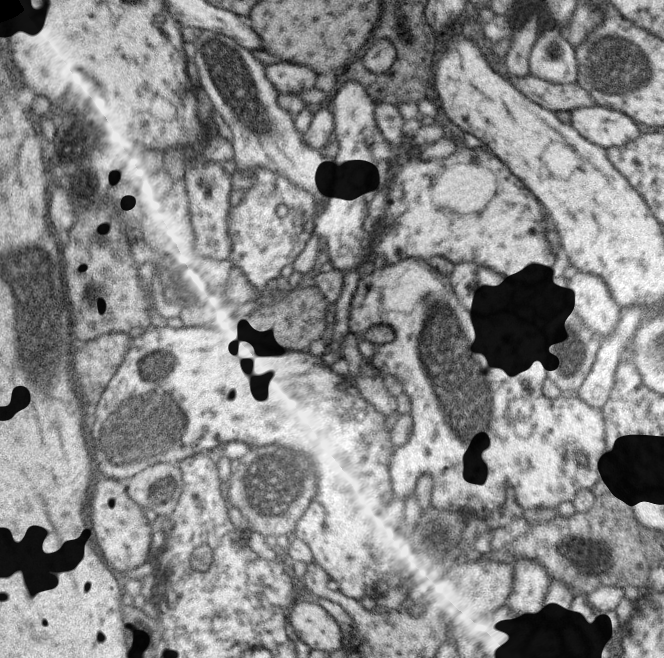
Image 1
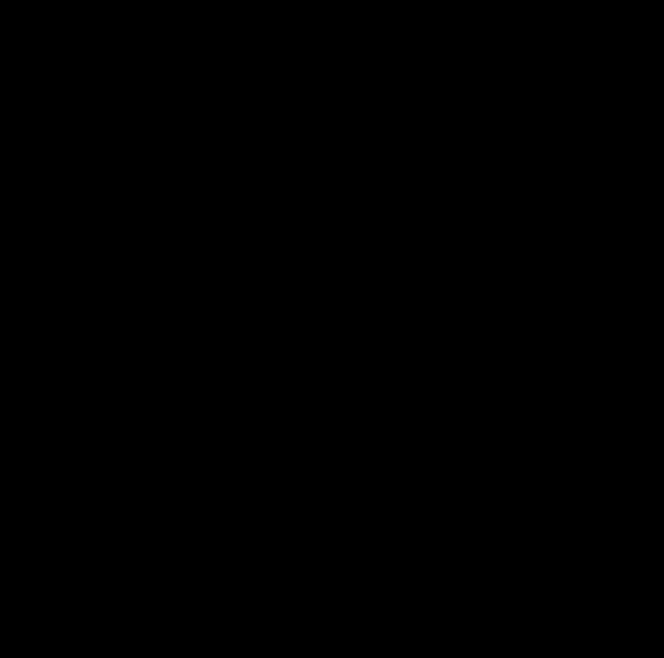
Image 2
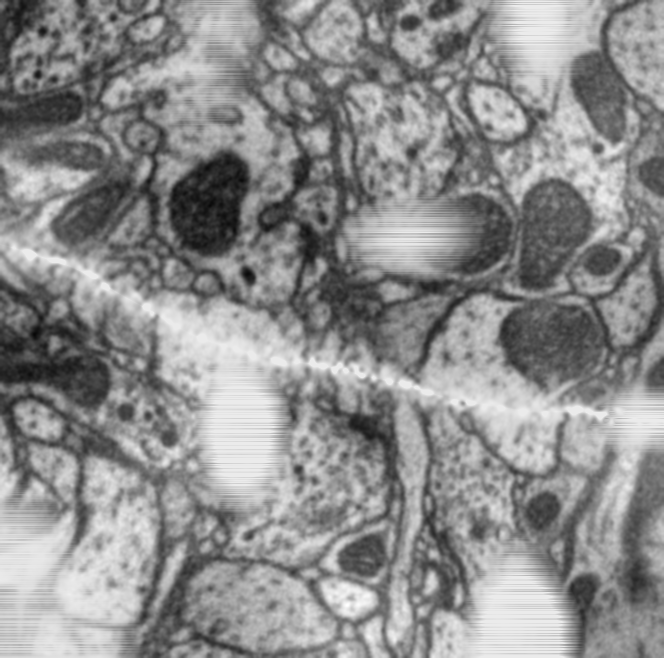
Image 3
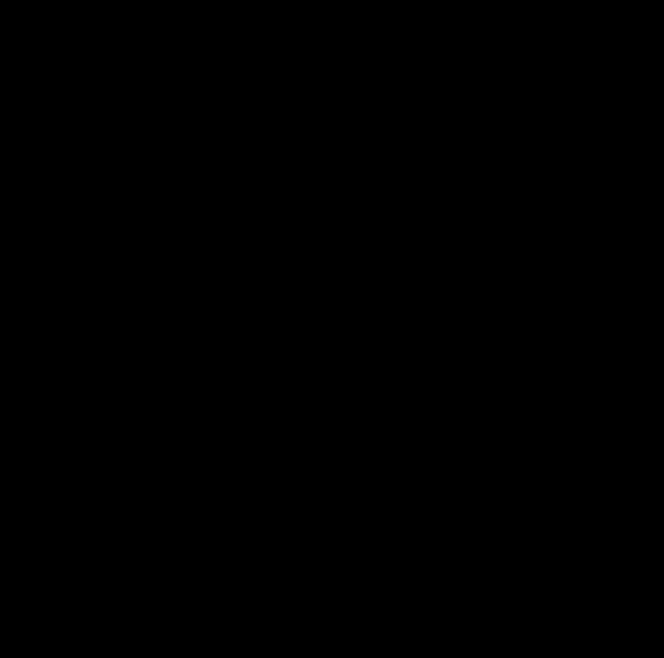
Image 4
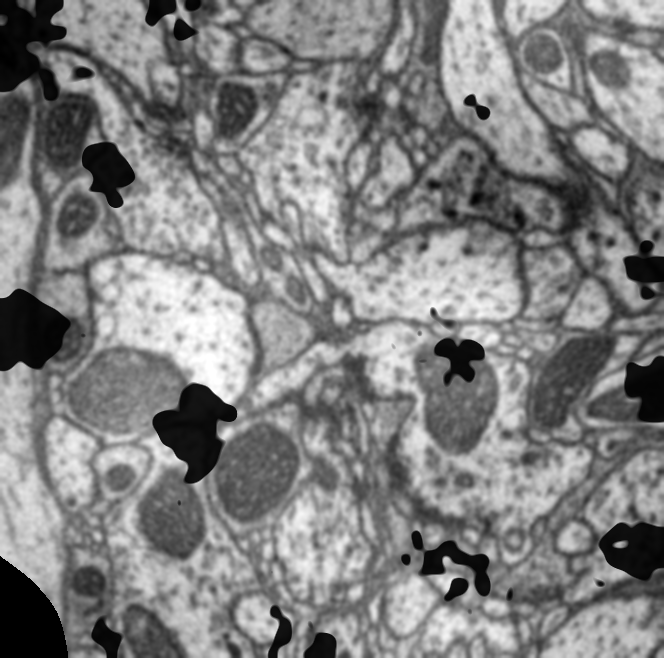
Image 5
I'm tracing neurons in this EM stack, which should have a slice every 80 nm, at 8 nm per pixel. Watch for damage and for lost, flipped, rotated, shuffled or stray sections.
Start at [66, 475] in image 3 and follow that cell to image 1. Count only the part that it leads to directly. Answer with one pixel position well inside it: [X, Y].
[565, 97]

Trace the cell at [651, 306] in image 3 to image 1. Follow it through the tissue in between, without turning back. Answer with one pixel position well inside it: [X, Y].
[124, 535]

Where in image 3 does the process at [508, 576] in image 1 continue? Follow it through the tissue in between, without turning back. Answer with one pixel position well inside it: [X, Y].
[336, 34]

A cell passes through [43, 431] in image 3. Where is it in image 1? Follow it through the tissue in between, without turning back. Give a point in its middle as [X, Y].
[609, 127]

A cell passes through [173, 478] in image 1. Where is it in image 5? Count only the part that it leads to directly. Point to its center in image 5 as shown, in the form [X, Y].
[121, 466]

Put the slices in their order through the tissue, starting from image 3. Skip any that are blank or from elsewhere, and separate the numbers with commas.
3, 5, 1

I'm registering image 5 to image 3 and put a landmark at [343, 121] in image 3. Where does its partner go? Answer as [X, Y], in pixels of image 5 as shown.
[371, 523]

